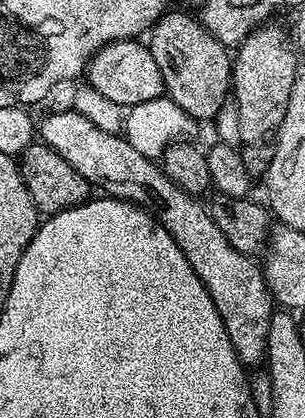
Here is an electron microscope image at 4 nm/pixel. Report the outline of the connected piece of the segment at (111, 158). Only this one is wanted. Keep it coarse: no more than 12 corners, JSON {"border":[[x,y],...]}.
{"border":[[73,109],[38,138],[110,198],[153,209],[244,368],[267,357],[271,291],[196,196]]}

